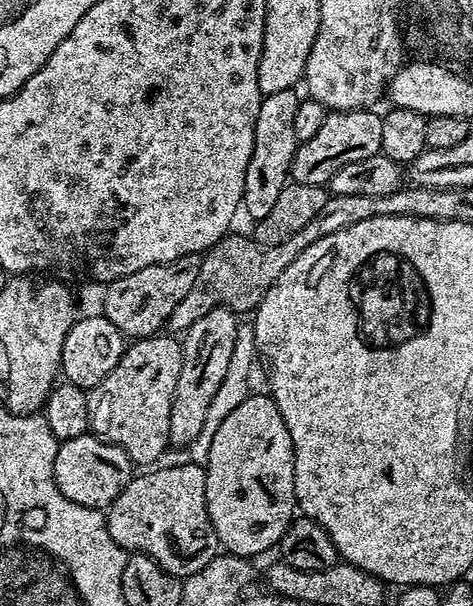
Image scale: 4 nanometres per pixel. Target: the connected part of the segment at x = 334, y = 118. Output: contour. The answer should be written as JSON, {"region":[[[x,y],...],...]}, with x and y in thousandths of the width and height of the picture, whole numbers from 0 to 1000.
{"region":[[[789,180],[751,183],[698,183],[683,211],[658,229],[634,234],[611,277],[611,290],[632,302],[693,307],[708,282],[734,276],[734,269],[759,269],[805,252],[810,236],[808,188]]]}

